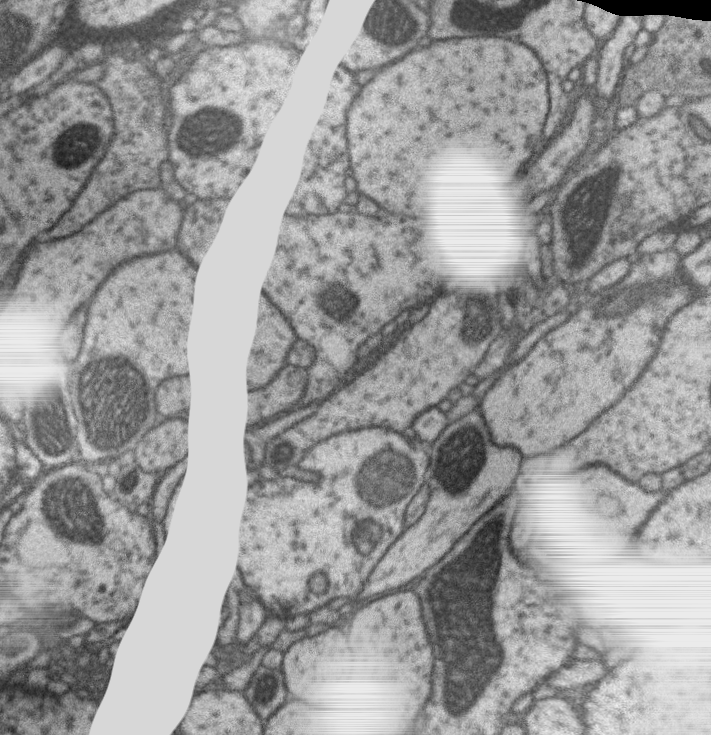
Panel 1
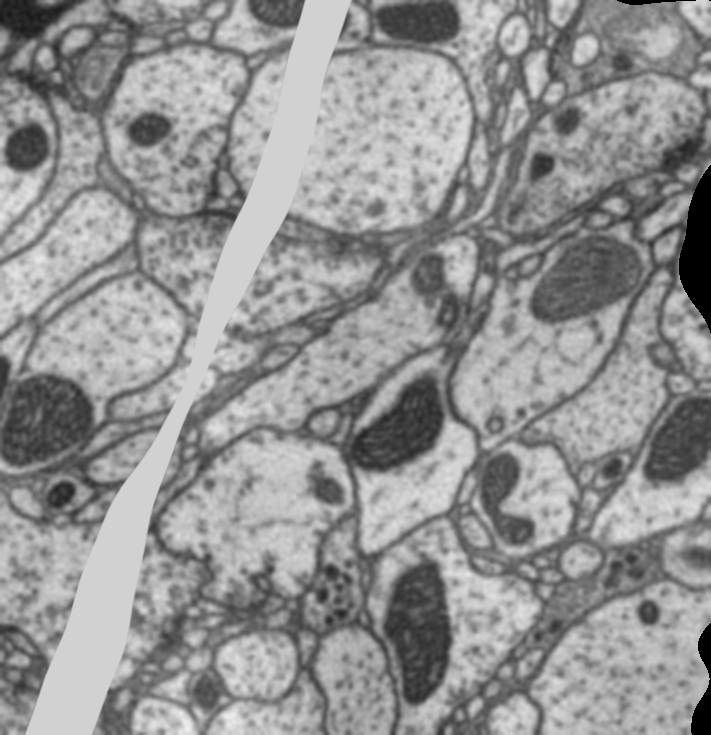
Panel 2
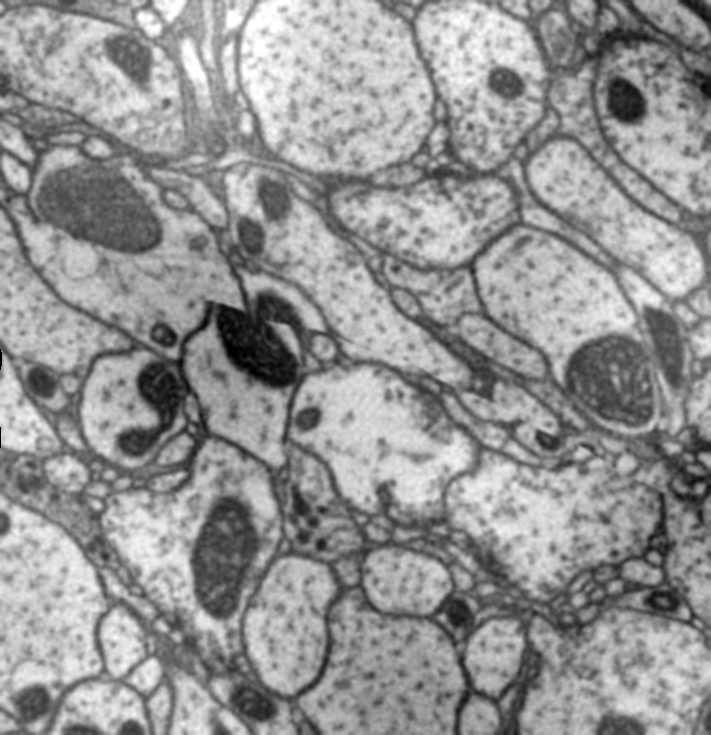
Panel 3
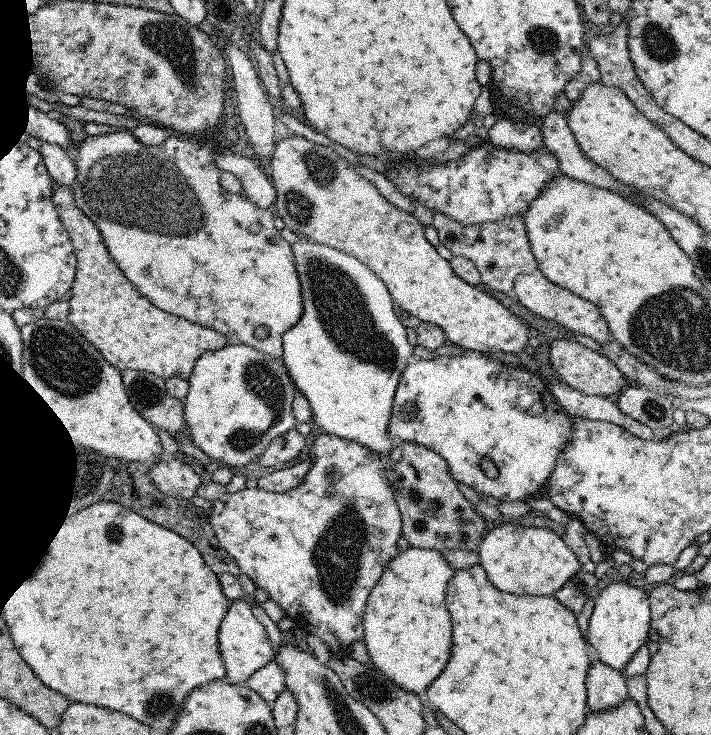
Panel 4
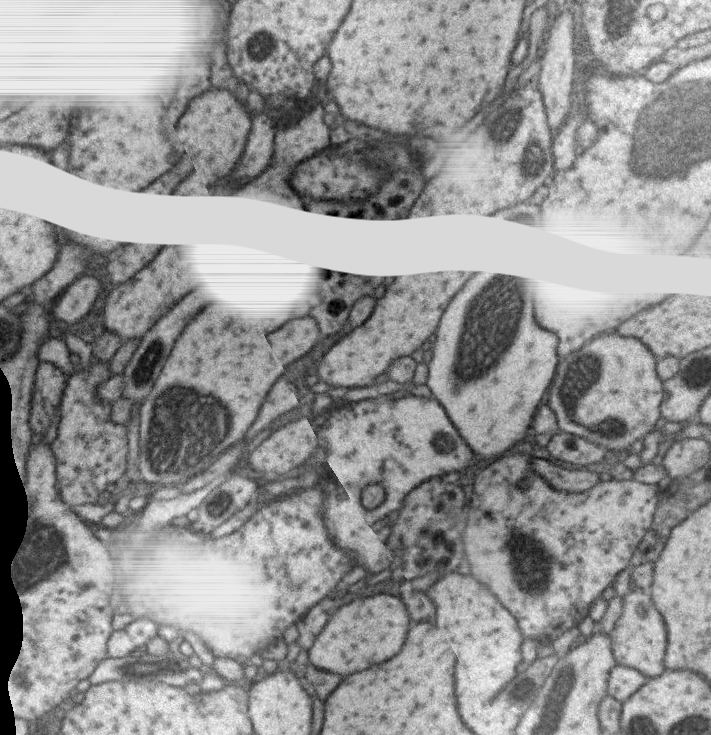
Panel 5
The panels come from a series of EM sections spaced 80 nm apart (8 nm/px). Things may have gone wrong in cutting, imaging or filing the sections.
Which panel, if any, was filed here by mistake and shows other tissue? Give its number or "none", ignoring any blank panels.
none

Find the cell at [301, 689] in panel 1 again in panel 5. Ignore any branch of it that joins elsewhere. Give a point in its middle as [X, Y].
[369, 631]

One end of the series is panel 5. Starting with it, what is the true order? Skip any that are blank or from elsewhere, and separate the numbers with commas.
5, 4, 3, 2, 1

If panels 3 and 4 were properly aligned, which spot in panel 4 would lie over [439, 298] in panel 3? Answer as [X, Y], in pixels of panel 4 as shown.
[496, 262]

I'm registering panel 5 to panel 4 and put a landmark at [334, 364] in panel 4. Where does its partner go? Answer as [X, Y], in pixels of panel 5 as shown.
[508, 381]

